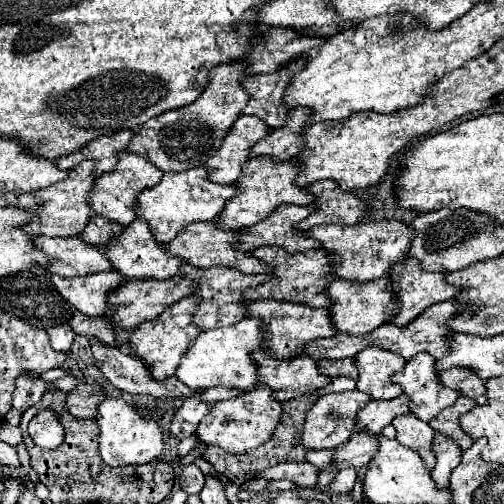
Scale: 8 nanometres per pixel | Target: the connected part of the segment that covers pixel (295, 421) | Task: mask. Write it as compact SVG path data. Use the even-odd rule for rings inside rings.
M315 392L311 394L305 394L301 398L295 398L295 400L289 400L289 402L283 402L283 414L279 418L279 424L271 436L271 440L267 440L267 444L251 450L251 452L245 452L245 454L225 454L221 448L207 448L203 452L203 458L207 462L211 462L215 466L215 470L223 476L227 476L233 484L243 484L249 478L251 472L261 472L269 466L275 466L275 464L281 464L281 462L305 462L305 454L307 450L303 448L303 444L299 442L299 428L303 426L303 420L305 420L305 412L313 406L313 402L317 400L319 396Z

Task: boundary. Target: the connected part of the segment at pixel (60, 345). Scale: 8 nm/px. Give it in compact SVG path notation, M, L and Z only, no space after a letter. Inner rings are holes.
M61 324L61 326L49 328L47 334L51 338L53 350L57 350L57 352L69 352L69 348L73 344L73 338L75 338L75 334L71 332L71 328L67 328L65 324Z

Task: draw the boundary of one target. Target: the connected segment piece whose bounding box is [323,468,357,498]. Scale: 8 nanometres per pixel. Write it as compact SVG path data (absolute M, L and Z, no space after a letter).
M347 468L347 470L341 470L335 474L333 482L323 490L329 498L333 496L339 496L339 494L347 494L353 490L355 486L355 480L357 480L357 470L355 468Z

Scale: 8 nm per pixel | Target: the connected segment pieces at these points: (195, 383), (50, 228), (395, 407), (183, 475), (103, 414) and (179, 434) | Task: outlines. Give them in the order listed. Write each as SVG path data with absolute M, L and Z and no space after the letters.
M243 318L239 324L205 330L197 340L191 342L191 348L183 354L175 376L193 390L203 390L211 386L229 386L251 390L257 384L257 366L253 364L251 352L263 348L263 330L257 318Z
M83 160L81 164L69 170L67 180L61 180L51 188L41 188L39 192L35 192L35 200L37 200L35 212L39 220L27 224L27 232L33 232L33 236L53 236L53 238L77 236L91 218L91 208L87 204L87 198L89 198L89 190L93 188L93 182L95 182L93 160Z
M401 394L393 400L371 400L367 406L363 406L357 416L359 416L359 426L367 428L373 434L379 434L383 426L391 424L391 420L397 414L407 414L409 412L409 396Z
M187 464L187 466L183 466L177 478L179 478L181 488L183 488L187 494L199 494L199 492L203 490L205 476L203 476L203 472L201 472L195 464Z
M105 398L97 408L99 424L99 454L109 466L139 466L151 462L163 454L163 428L149 416L141 416L137 410L127 406L121 398Z
M195 392L191 398L185 398L183 406L173 416L171 426L169 426L169 434L173 438L183 440L183 438L191 436L197 430L197 426L203 420L203 416L209 412L211 406L205 404L205 402L201 402L199 396L201 396L201 392Z

